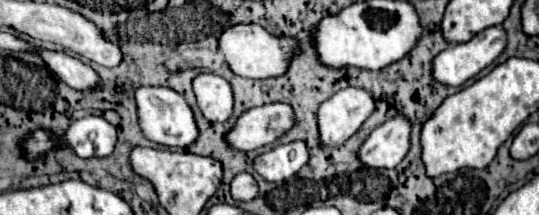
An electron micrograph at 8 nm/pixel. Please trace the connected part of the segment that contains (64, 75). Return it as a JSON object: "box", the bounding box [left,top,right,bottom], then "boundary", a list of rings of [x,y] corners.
{"box":[39,50,99,90],"boundary":[[[43,50],[39,52],[43,56],[43,60],[47,62],[47,66],[61,76],[63,82],[67,82],[71,88],[75,90],[91,90],[99,86],[99,76],[93,68],[89,68],[87,64],[83,64],[77,58],[71,58],[63,52],[51,52],[51,50]]]}

